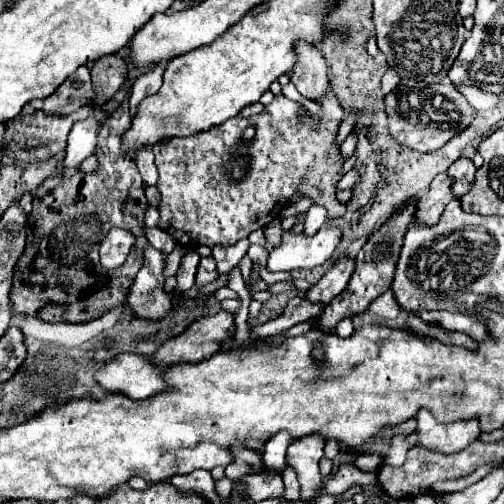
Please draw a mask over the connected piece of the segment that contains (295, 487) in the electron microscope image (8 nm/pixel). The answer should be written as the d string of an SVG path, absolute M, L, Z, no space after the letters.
M284 467L282 471L282 479L284 479L284 497L286 499L298 499L300 497L300 485L298 485L298 477L290 467Z

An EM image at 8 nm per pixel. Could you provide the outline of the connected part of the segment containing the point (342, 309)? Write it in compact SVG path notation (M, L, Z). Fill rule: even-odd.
M408 207L404 209L398 217L386 221L384 225L380 225L368 239L368 243L362 247L362 251L358 253L356 257L356 269L348 281L348 287L346 291L342 291L342 295L334 297L330 301L330 305L324 309L324 313L318 317L316 321L316 329L322 331L324 335L332 335L334 327L346 319L346 317L354 317L354 315L360 315L362 311L368 309L368 305L380 297L382 293L386 293L392 285L392 277L394 277L394 269L396 269L396 261L398 261L398 255L400 255L400 247L402 247L402 239L404 239L404 233L408 229L408 225L414 221L414 207Z

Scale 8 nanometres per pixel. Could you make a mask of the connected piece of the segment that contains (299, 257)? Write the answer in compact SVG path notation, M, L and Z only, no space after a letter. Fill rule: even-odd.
M326 221L316 235L306 235L286 231L282 241L268 255L266 269L276 271L294 271L294 269L314 269L324 265L336 251L342 241L342 227L336 227L332 221Z

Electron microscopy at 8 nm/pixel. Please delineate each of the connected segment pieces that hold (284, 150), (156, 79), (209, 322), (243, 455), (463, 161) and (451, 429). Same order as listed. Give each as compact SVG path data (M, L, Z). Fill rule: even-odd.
M328 93L326 99L320 99L322 115L314 115L320 121L320 129L312 129L298 121L298 105L290 101L284 95L274 97L274 101L260 113L250 119L244 117L232 117L224 121L222 125L216 125L208 131L202 131L192 137L182 139L170 139L168 143L156 143L152 145L152 153L156 155L156 167L160 173L160 179L156 183L162 201L160 201L160 229L174 235L178 243L194 243L196 245L232 245L240 239L248 237L250 231L260 227L266 227L272 219L278 217L278 213L290 203L294 191L302 191L306 197L312 199L312 203L322 205L328 209L328 219L334 219L342 215L346 209L336 199L336 183L340 179L340 167L342 157L340 149L334 147L334 137L338 131L338 123L344 119L338 99ZM248 125L256 125L256 137L246 143L242 141L242 131ZM240 153L248 155L242 167L242 177L234 179L228 171L228 163L238 161Z
M160 63L154 69L148 69L146 73L142 73L138 77L138 81L132 87L132 97L130 97L130 113L132 113L132 117L136 115L136 107L140 105L140 101L144 97L148 97L148 95L154 95L160 89L162 73L164 73L164 65Z
M220 311L214 317L202 317L196 319L182 335L166 341L154 355L154 363L158 365L168 365L168 363L198 363L204 361L208 357L212 357L214 353L218 353L224 345L226 339L230 339L234 335L234 313L230 311Z
M234 443L234 447L230 447L230 451L234 451L234 463L230 463L230 469L226 469L226 477L232 481L238 481L242 475L250 473L250 465L256 467L256 471L262 471L264 463L262 457L256 455L254 451L250 451L248 447L238 447L238 443Z
M466 157L456 159L456 161L448 167L446 175L452 179L452 193L454 193L456 197L462 197L464 193L468 193L468 191L472 189L474 173L476 173L476 167L474 167L474 163L472 163L470 159L466 159Z
M420 409L416 429L420 433L422 447L446 455L462 451L480 437L480 423L476 419L438 423L428 409Z

